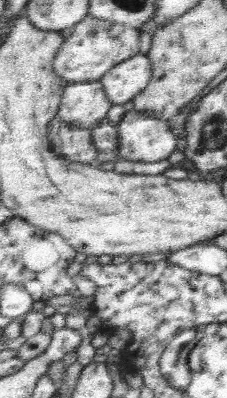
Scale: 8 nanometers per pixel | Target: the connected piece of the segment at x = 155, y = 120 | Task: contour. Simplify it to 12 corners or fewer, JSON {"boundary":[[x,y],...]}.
{"boundary":[[134,109],[118,159],[161,162],[179,148],[169,121]]}

